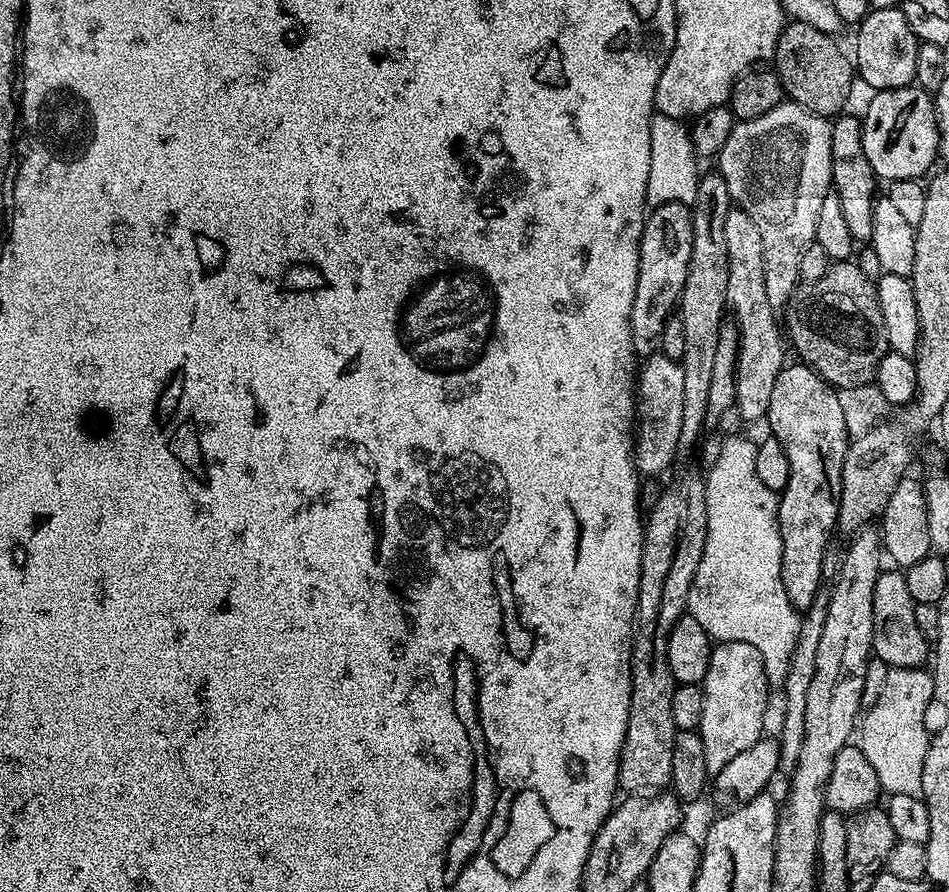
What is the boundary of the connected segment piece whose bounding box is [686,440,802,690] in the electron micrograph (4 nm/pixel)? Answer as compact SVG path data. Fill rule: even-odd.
M728 440L720 448L720 453L716 456L716 461L712 464L712 469L706 472L704 482L704 493L706 494L706 514L708 515L708 533L706 534L706 546L702 554L702 562L698 562L698 570L694 574L694 582L688 588L687 615L696 620L702 626L705 636L711 636L713 641L727 642L729 644L749 644L762 654L764 659L764 669L768 675L769 685L773 689L783 689L784 679L790 670L792 655L796 649L796 643L800 637L801 613L790 602L786 594L786 586L782 582L782 538L780 537L780 505L777 493L766 490L765 484L758 478L758 470L754 470L756 461L756 444L748 440Z

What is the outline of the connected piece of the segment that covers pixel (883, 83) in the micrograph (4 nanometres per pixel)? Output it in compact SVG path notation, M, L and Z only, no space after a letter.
M899 7L872 8L860 21L856 32L856 56L854 68L872 90L906 88L915 81L914 62L920 49L915 34L910 30L903 11Z

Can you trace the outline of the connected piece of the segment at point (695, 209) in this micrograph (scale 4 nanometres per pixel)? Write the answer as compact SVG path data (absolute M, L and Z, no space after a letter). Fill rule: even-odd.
M705 171L698 182L698 194L694 194L694 202L691 204L692 209L692 253L690 254L690 266L688 267L688 277L686 286L680 295L678 305L678 315L682 322L682 338L686 341L686 354L682 354L680 365L682 366L682 434L678 434L678 453L686 454L700 440L700 431L705 431L707 402L709 401L710 381L713 379L713 363L717 356L717 345L719 332L726 324L726 309L728 308L728 299L726 298L726 282L728 281L728 255L726 254L726 214L733 208L733 202L730 198L730 190L726 190L726 182L719 174L719 171Z

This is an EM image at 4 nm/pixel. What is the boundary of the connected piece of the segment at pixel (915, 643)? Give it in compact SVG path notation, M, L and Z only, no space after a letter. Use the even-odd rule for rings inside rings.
M888 570L881 571L878 582L874 582L874 618L872 619L872 652L878 659L884 663L884 666L888 668L919 668L921 666L927 665L930 660L930 641L928 641L922 634L922 630L918 630L918 622L914 618L914 610L916 609L916 604L910 598L910 590L906 587L906 582L904 581L904 572L900 570L892 570L896 572L888 572Z

